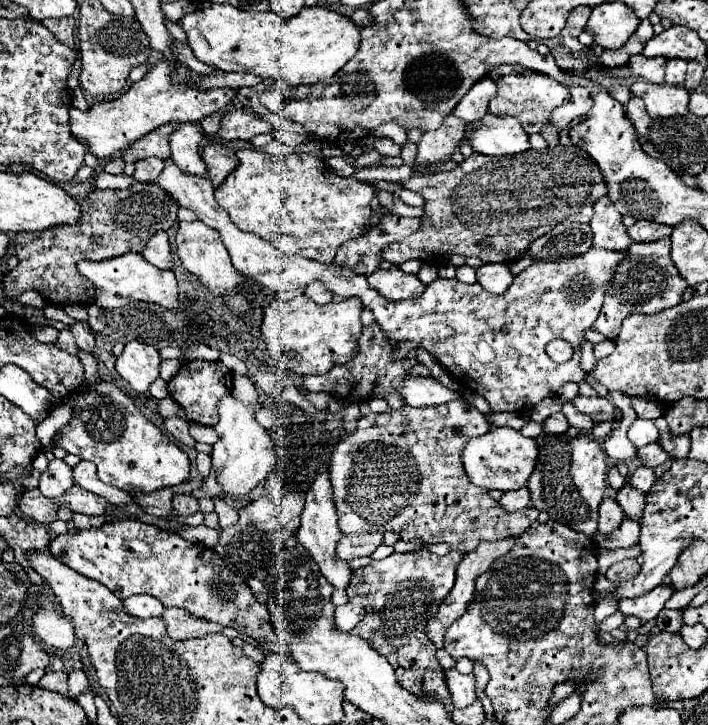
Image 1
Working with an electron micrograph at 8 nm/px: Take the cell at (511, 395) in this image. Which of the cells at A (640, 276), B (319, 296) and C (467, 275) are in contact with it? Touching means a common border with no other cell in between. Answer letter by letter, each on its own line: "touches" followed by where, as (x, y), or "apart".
A: touches (605, 290)
B: touches (322, 283)
C: touches (464, 282)

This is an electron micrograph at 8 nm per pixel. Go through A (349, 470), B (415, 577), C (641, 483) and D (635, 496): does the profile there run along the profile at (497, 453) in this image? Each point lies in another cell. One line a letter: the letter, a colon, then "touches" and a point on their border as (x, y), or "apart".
A: touches (462, 461)
B: apart
C: apart
D: apart

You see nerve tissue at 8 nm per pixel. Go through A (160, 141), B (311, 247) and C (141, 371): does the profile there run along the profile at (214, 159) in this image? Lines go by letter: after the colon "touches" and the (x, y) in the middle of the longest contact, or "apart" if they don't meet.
A: apart
B: touches (232, 170)
C: apart

